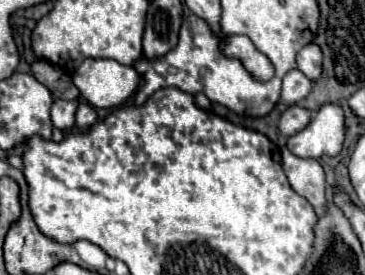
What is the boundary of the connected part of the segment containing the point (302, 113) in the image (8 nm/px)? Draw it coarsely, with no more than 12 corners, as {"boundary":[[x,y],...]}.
{"boundary":[[291,106],[281,114],[279,130],[293,136],[309,124],[307,108]]}

